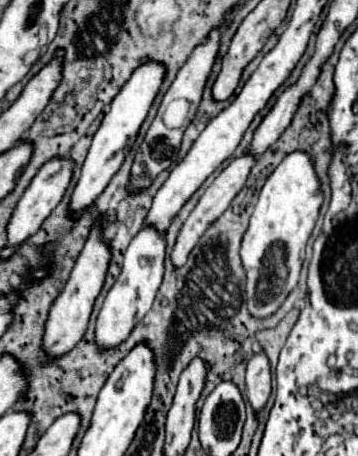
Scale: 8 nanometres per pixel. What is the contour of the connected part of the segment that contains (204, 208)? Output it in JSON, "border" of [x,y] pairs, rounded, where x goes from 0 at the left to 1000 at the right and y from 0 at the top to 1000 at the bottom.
{"border":[[[684,336],[679,344],[651,349],[651,353],[595,393],[595,401],[573,414],[573,423],[561,428],[556,445],[545,450],[545,458],[534,463],[534,471],[522,476],[522,485],[511,489],[511,498],[506,498],[506,507],[500,507],[494,524],[489,524],[489,542],[483,542],[483,550],[478,550],[478,577],[483,577],[483,586],[500,590],[500,586],[511,586],[511,581],[522,577],[522,564],[528,564],[534,546],[550,537],[550,529],[561,524],[561,515],[573,511],[573,502],[628,467],[628,458],[640,454],[640,445],[651,441],[651,432],[684,410],[690,384],[696,384],[696,375],[701,375],[707,362],[712,362],[712,344],[696,340],[696,336]]]}

